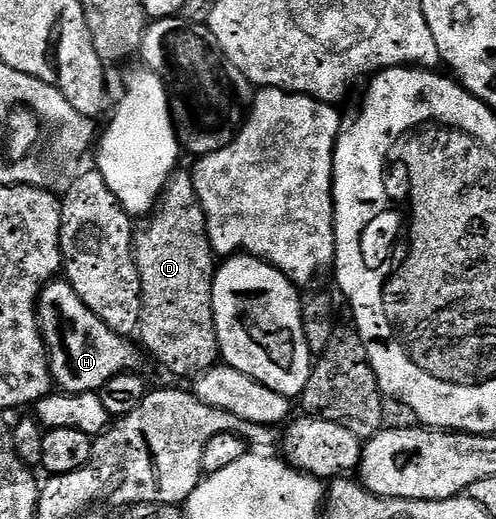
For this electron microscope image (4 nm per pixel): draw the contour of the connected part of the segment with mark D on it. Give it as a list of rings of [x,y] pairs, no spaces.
[[[176,175],[168,183],[153,215],[147,222],[148,224],[140,232],[138,229],[133,236],[135,265],[139,267],[139,277],[143,286],[143,316],[139,319],[137,336],[143,339],[144,346],[173,375],[194,377],[207,369],[214,368],[217,364],[215,339],[217,308],[213,303],[212,293],[217,257],[211,250],[211,243],[207,241],[203,213],[199,207],[199,200],[195,197],[194,179],[190,175]]]

